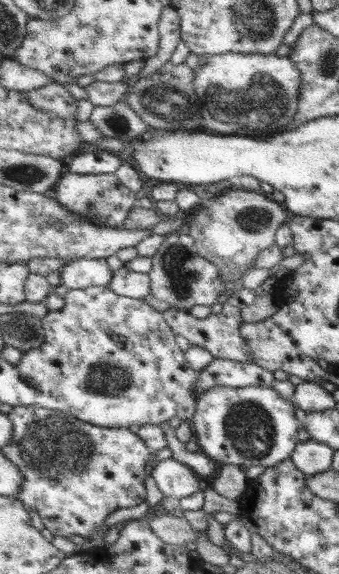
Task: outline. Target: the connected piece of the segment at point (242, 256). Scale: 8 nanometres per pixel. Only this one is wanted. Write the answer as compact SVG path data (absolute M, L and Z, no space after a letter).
M236 189L207 202L188 225L202 256L219 269L226 285L239 287L242 278L257 266L262 250L276 245L278 228L288 225L291 218L292 213L285 204L268 198L264 192Z

